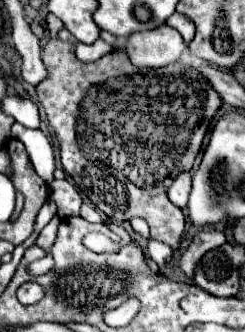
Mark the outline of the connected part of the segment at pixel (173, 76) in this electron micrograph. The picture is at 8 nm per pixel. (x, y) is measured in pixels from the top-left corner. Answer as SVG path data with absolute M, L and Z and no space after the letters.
M50 38L42 48L42 60L48 66L50 76L48 82L36 86L38 102L60 142L62 168L108 218L114 222L124 222L136 216L144 218L154 240L168 244L174 252L180 250L186 218L182 210L168 200L166 190L180 172L192 170L210 122L224 104L220 94L192 66L180 62L164 68L136 68L130 64L130 58L122 48L112 48L112 52L100 60L86 64L76 58L74 48L72 42Z

